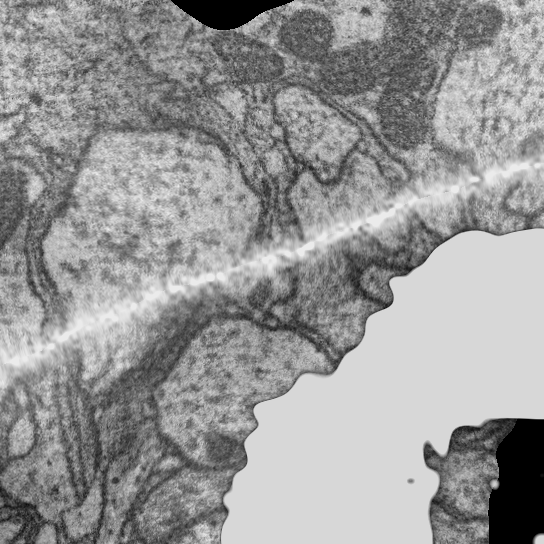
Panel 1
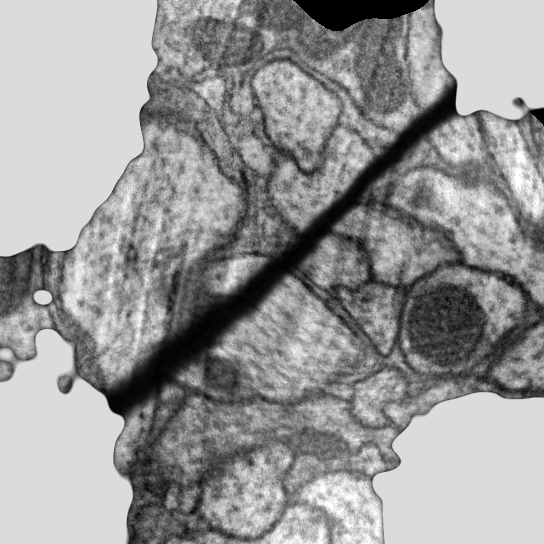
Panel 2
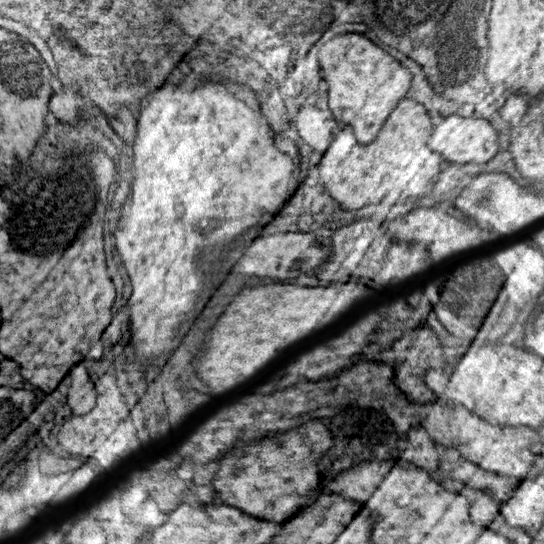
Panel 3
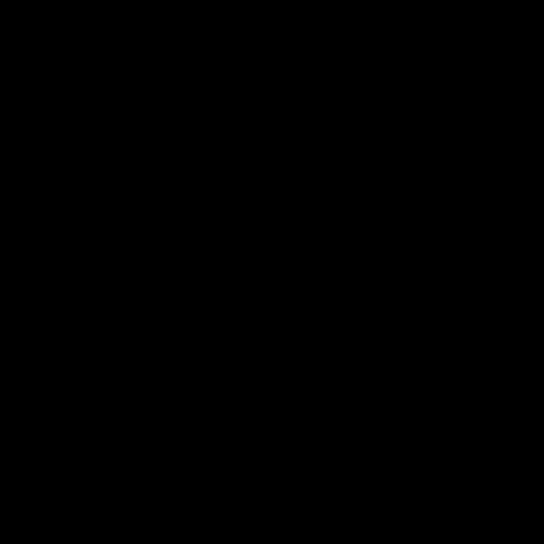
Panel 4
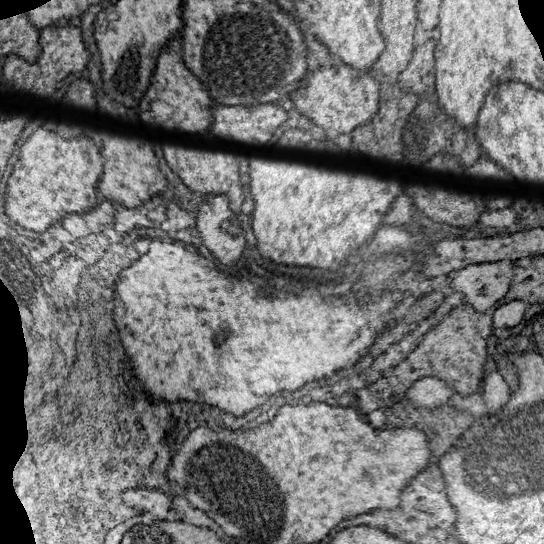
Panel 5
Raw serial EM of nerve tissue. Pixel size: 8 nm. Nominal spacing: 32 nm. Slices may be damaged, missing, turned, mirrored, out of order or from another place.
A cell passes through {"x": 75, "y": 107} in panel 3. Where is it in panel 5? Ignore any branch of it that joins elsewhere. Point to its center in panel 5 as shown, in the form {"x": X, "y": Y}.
{"x": 159, "y": 503}

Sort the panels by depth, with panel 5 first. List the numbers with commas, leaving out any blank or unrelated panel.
5, 1, 2, 3

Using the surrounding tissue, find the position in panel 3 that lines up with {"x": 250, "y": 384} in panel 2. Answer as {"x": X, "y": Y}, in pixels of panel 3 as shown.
{"x": 298, "y": 370}

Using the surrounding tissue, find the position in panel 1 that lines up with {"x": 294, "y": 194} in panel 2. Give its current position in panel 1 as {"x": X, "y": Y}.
{"x": 309, "y": 200}

